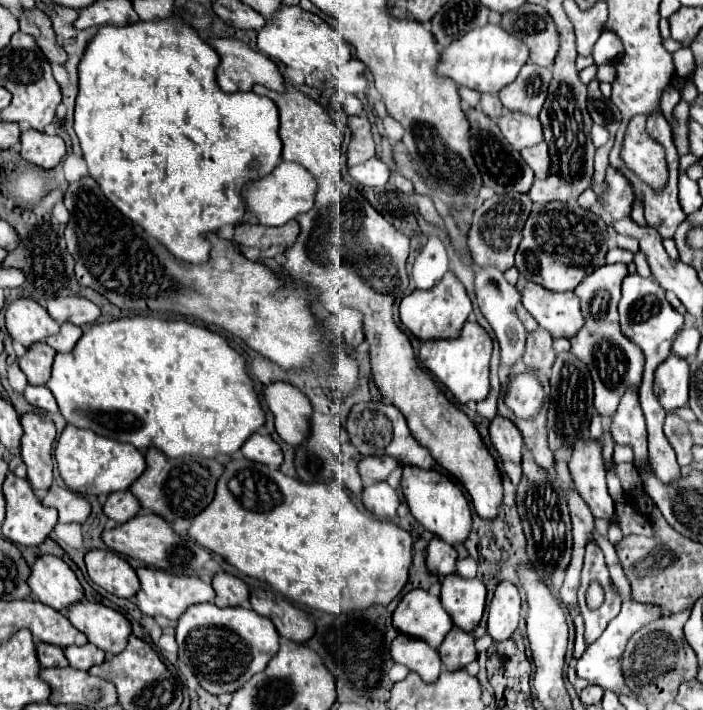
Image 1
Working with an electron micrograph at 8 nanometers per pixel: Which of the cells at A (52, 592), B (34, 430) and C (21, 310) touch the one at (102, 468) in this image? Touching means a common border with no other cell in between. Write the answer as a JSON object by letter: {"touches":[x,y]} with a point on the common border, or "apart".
{"A":"apart","B":{"touches":[53,448]},"C":"apart"}

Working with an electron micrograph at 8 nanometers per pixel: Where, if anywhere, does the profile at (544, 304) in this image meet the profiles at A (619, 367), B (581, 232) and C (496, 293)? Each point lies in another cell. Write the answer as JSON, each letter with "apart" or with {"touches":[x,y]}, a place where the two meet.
{"A":{"touches":[580,312]},"B":{"touches":[543,286]},"C":{"touches":[519,293]}}

